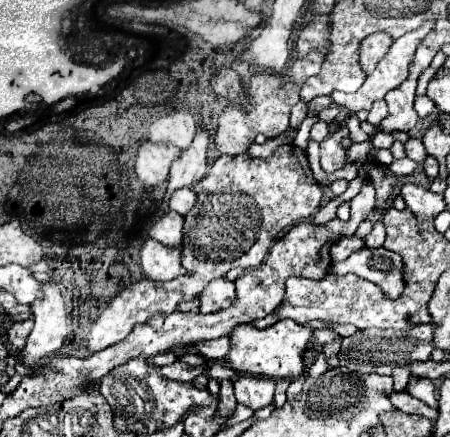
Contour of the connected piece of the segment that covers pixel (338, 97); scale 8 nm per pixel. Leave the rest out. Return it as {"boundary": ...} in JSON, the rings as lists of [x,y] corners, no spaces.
{"boundary":[[[424,22],[420,28],[416,28],[416,30],[412,30],[412,32],[406,32],[404,36],[400,36],[398,40],[394,40],[392,46],[390,46],[390,50],[386,52],[386,56],[378,62],[378,66],[376,66],[374,72],[366,78],[366,82],[360,86],[358,92],[354,92],[354,94],[332,92],[330,98],[332,98],[336,104],[342,104],[344,108],[348,108],[348,116],[358,114],[360,110],[370,112],[370,108],[372,108],[372,104],[374,104],[376,100],[382,100],[390,90],[394,90],[398,84],[402,84],[402,82],[408,78],[408,66],[410,66],[410,62],[414,60],[416,48],[418,48],[418,44],[424,40],[424,36],[426,36],[432,28],[434,28],[434,22]]]}

